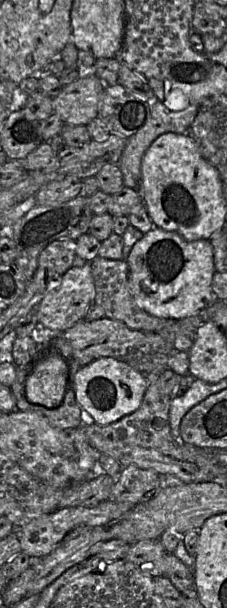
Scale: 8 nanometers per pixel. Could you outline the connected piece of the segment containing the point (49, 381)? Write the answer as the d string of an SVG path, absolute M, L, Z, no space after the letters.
M56 351L35 360L26 381L26 397L49 409L58 407L69 385L69 368Z

